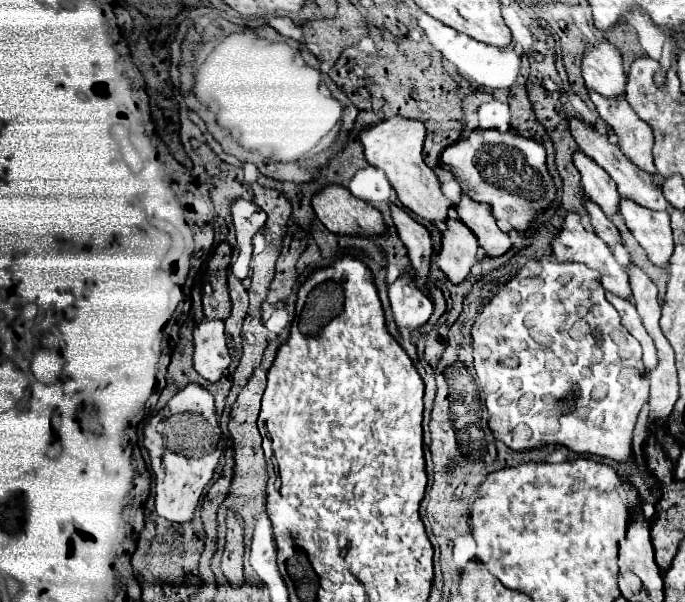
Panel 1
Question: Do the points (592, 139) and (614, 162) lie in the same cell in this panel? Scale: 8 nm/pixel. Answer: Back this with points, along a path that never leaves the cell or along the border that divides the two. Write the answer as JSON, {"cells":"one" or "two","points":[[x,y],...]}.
{"cells":"one","points":[[604,150]]}

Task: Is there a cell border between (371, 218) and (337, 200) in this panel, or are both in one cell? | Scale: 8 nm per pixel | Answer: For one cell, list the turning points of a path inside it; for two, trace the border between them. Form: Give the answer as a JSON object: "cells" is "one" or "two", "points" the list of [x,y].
{"cells":"one","points":[[354,214]]}

